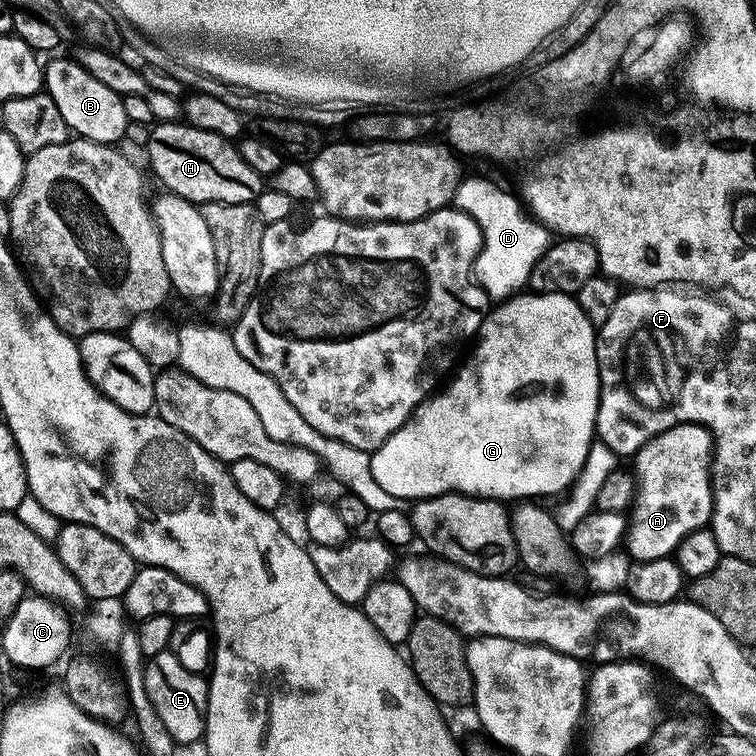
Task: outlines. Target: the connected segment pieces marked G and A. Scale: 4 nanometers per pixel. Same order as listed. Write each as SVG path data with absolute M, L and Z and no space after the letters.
M537 292L535 294L517 294L503 302L497 303L495 307L489 311L488 315L484 317L482 326L478 333L478 339L475 341L476 349L468 356L468 361L464 365L461 363L455 369L454 375L451 377L452 385L449 388L441 387L439 391L428 397L420 403L413 411L412 417L398 429L394 434L390 434L388 441L377 448L375 452L371 453L372 457L372 473L374 474L374 482L378 482L378 486L382 486L382 490L386 490L386 494L396 497L397 501L415 502L421 498L430 496L442 496L446 492L458 492L465 496L474 496L477 498L487 498L490 500L498 500L501 502L519 501L521 498L540 498L536 496L552 496L555 492L561 494L567 493L572 485L575 483L579 472L583 468L583 464L587 460L588 451L591 450L594 437L596 436L596 415L598 414L598 406L600 405L600 371L598 370L598 358L596 357L596 338L598 335L598 328L592 324L590 318L583 312L582 306L579 304L575 295L567 292Z
M675 424L670 430L658 434L635 453L637 489L626 524L626 552L633 561L663 560L671 557L676 548L691 532L705 527L712 518L712 482L710 465L714 451L711 432L702 424Z

